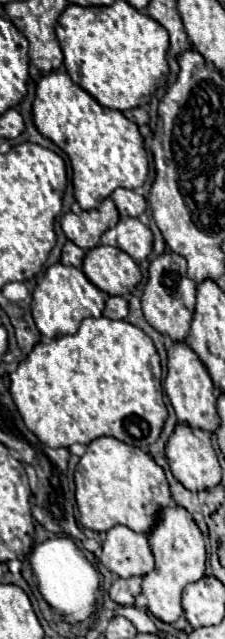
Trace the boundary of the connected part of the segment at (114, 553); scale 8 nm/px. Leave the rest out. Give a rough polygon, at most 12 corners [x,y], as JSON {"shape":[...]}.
{"shape":[[107,532],[99,560],[119,578],[153,570],[147,534]]}

